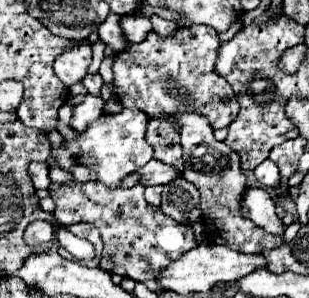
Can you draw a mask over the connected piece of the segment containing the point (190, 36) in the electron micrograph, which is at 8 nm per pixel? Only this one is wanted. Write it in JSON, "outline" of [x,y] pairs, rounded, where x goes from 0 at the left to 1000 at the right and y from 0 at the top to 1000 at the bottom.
{"outline":[[[667,84],[583,91],[550,124],[518,124],[492,104],[460,144],[375,178],[362,272],[375,332],[414,366],[466,372],[479,393],[628,372],[660,386],[686,433],[738,426],[770,386],[770,339],[738,272],[693,238],[706,158],[706,111]]]}

